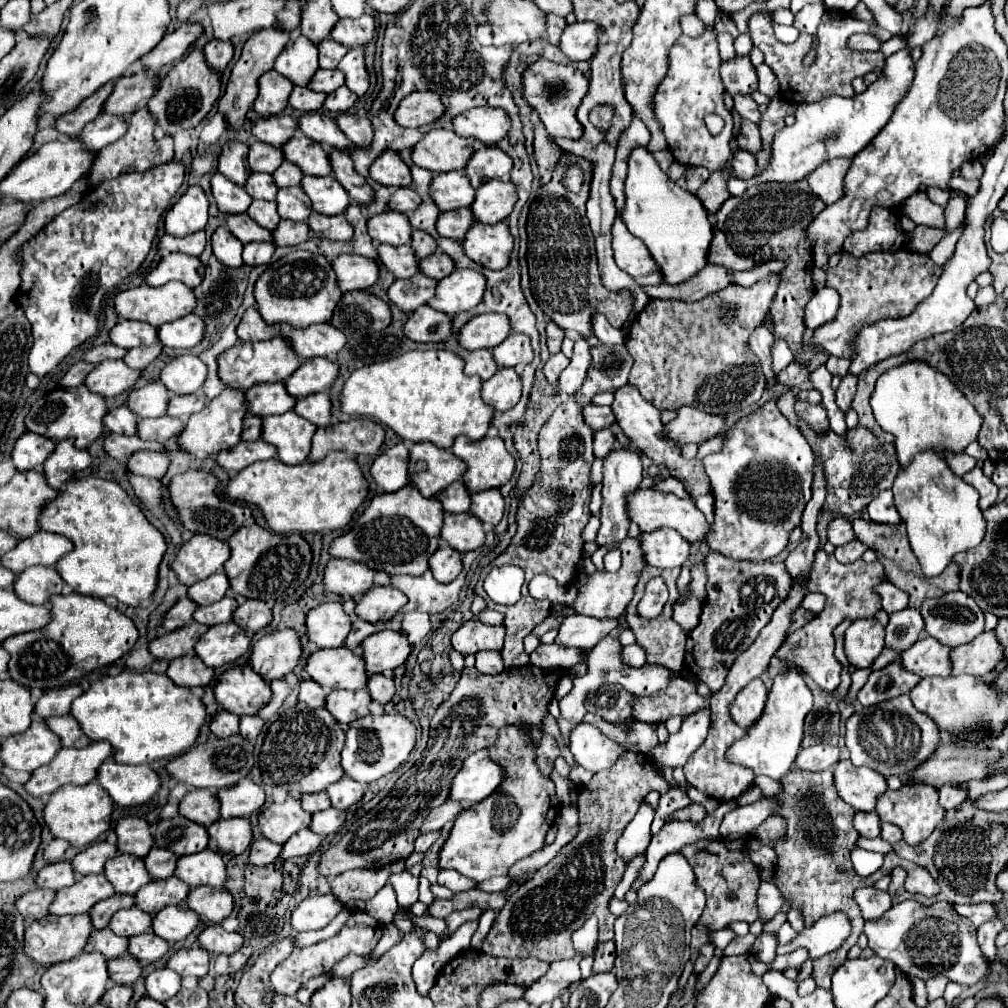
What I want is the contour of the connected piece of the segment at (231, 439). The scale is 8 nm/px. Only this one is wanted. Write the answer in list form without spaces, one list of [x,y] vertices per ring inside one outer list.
[[[224,389],[216,399],[212,399],[202,411],[190,415],[186,427],[178,435],[178,447],[196,459],[214,457],[224,449],[234,447],[240,443],[242,433],[242,421],[246,415],[246,405],[242,405],[242,393],[240,389]]]

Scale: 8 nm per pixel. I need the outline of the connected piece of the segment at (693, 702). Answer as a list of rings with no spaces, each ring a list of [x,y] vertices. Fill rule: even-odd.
[[[672,677],[668,687],[654,691],[650,695],[634,695],[632,717],[646,723],[664,723],[666,719],[686,713],[694,713],[694,709],[706,707],[706,699],[696,693],[696,683],[692,679]]]

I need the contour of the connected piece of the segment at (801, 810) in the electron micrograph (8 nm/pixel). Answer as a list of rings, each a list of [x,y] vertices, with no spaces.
[[[792,769],[786,777],[782,777],[782,791],[772,799],[780,805],[774,815],[780,815],[788,823],[786,835],[772,845],[778,855],[776,885],[782,891],[784,899],[790,899],[792,907],[802,909],[806,925],[834,911],[848,913],[852,921],[852,933],[844,941],[844,945],[836,953],[828,953],[826,957],[814,959],[812,975],[816,977],[818,987],[830,989],[830,977],[846,961],[848,949],[856,945],[864,927],[860,907],[854,901],[854,891],[860,887],[872,887],[880,877],[890,875],[890,871],[900,863],[900,859],[896,855],[890,855],[890,869],[878,869],[874,875],[868,877],[856,875],[850,861],[850,851],[856,847],[860,833],[852,825],[854,809],[846,805],[834,789],[832,771],[812,773]]]

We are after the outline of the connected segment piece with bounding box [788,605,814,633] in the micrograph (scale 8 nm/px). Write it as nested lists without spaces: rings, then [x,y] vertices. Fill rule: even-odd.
[[[798,605],[798,607],[792,611],[792,623],[790,623],[790,627],[788,627],[788,633],[804,627],[810,619],[814,619],[814,613],[808,611],[808,609],[804,609],[802,605]]]

